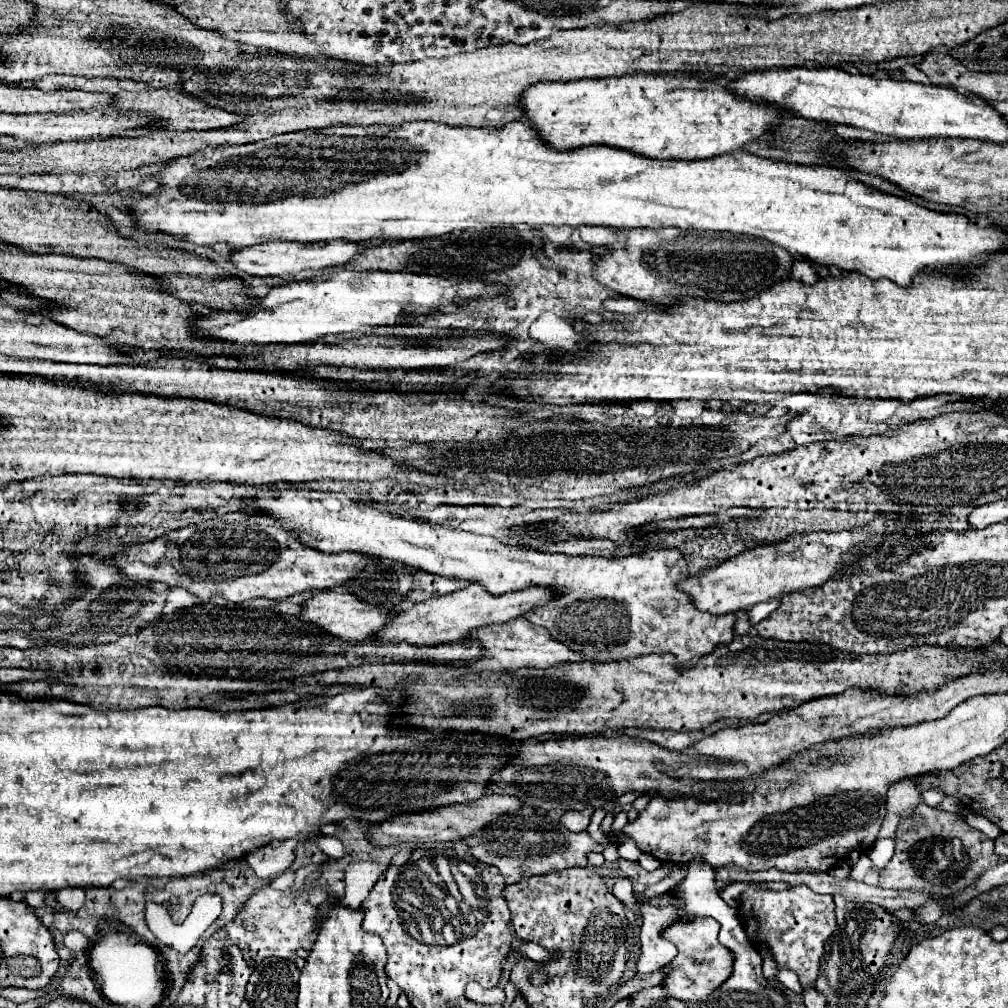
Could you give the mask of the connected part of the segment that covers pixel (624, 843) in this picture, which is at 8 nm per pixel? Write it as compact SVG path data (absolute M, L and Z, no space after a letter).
M624 837L621 840L621 849L618 849L618 853L623 859L628 859L630 861L638 861L641 855L641 851L637 847L635 841L629 837Z

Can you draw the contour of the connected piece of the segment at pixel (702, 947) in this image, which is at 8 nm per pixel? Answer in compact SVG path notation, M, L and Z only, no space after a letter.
M696 917L692 921L676 921L676 925L670 925L664 929L664 933L660 933L662 939L672 941L678 949L676 957L662 967L666 969L666 977L662 979L660 987L668 997L676 997L684 1003L694 1003L708 997L720 983L730 977L734 955L724 945L720 945L718 929L720 925L716 921Z

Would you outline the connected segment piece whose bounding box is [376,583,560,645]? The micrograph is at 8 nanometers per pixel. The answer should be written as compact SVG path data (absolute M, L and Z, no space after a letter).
M470 583L468 587L454 591L450 595L432 597L424 603L418 603L406 611L402 611L396 621L384 633L378 633L376 639L382 641L406 641L412 645L438 645L438 643L458 643L464 641L472 631L486 627L486 625L500 625L508 623L514 617L522 617L530 609L538 605L546 605L548 601L556 601L560 597L556 587L526 587L522 591L510 591L504 595L492 595L484 591L480 583Z

